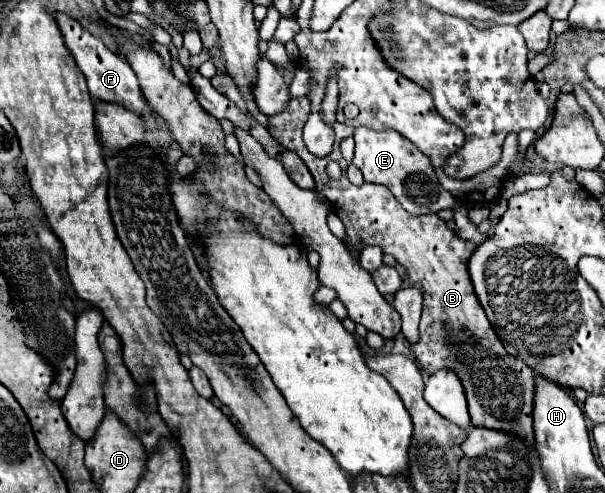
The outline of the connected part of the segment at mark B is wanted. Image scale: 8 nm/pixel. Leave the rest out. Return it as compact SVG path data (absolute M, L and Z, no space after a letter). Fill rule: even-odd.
M294 98L290 100L288 108L282 114L270 116L270 134L286 148L296 152L304 164L308 166L308 170L312 172L314 180L316 180L316 192L326 196L338 218L344 222L346 226L346 234L350 240L350 246L356 250L364 250L366 246L380 246L384 254L392 254L398 264L402 264L408 272L408 284L420 288L422 298L424 298L424 308L422 308L422 318L420 318L420 342L412 344L412 350L416 354L416 360L420 362L422 370L426 370L428 374L434 374L438 368L452 368L460 380L462 386L466 390L466 398L468 398L468 410L470 410L470 418L474 426L486 426L486 428L498 428L502 432L510 432L512 436L522 436L522 440L526 440L526 444L534 444L534 432L532 432L532 402L534 402L534 372L532 368L528 368L524 362L516 362L514 356L510 356L502 342L498 340L494 328L490 326L482 306L478 304L478 298L474 294L472 288L472 280L466 268L466 262L470 260L476 244L462 240L456 236L456 232L452 232L444 220L440 220L436 214L424 214L424 216L412 216L408 214L398 200L388 192L388 188L384 186L374 186L374 184L362 184L362 186L354 186L350 184L350 180L346 178L346 160L340 154L340 138L336 138L336 146L332 150L332 154L328 154L326 158L316 158L314 154L310 154L304 146L302 131L305 123L311 113L310 101L308 98ZM330 160L336 160L342 168L342 176L338 180L330 180L330 176L326 174L326 166Z

